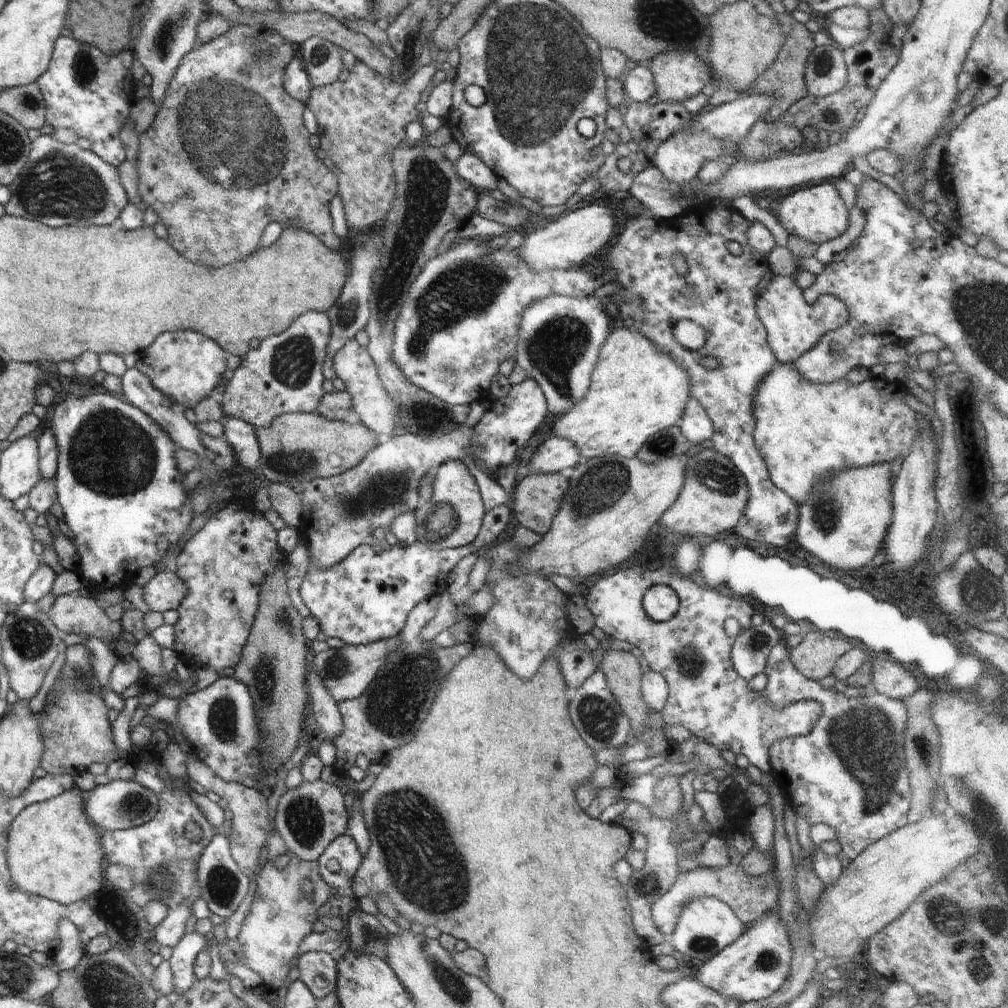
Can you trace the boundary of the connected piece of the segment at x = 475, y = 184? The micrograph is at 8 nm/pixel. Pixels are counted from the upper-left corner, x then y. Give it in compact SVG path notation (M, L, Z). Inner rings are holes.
M463 152L454 166L461 180L474 189L484 190L489 194L492 189L497 188L495 174L475 154Z

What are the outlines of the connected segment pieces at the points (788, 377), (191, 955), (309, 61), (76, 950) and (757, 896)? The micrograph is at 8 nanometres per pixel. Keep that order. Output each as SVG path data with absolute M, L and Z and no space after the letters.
M780 363L774 370L771 370L766 376L762 377L761 383L753 396L753 415L755 418L755 429L753 430L753 439L757 444L758 450L763 454L768 472L772 482L783 490L794 502L800 505L810 494L814 481L821 479L827 472L838 470L838 468L850 468L850 466L866 466L866 464L880 464L894 461L898 456L908 456L911 451L915 438L926 428L930 427L930 420L919 412L912 410L905 401L906 395L910 395L906 384L902 381L889 381L887 378L870 377L859 383L852 383L848 378L829 383L819 383L803 379L799 370L792 363Z
M194 930L191 934L182 936L180 942L173 946L173 953L169 959L174 983L171 995L173 998L185 995L193 986L196 980L194 967L197 956L207 948L210 940L211 938L204 938Z
M310 37L308 40L305 40L300 45L298 57L302 61L304 70L307 72L313 88L329 85L338 80L338 73L344 67L341 47L322 37Z
M61 919L59 937L61 945L56 955L53 956L56 965L54 968L73 969L84 955L78 927L69 920Z
M729 863L720 867L698 866L680 874L669 890L652 905L651 913L657 929L669 938L687 905L699 898L716 897L727 904L742 922L751 926L755 921L776 910L779 894L778 880L773 871L753 875L745 871L740 864Z

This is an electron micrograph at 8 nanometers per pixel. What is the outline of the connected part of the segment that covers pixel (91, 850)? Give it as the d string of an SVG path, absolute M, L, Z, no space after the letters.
M76 787L67 790L54 798L29 804L14 821L10 833L10 872L14 872L14 882L22 892L44 897L63 905L86 900L91 894L98 892L104 882L102 860L105 860L104 848L100 848L100 836L94 824L88 822L84 810L80 806L80 796Z

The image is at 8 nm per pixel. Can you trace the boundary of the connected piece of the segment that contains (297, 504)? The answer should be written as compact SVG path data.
M282 483L268 486L271 508L286 522L289 528L299 529L302 524L301 496L298 489Z

